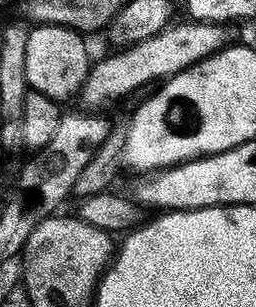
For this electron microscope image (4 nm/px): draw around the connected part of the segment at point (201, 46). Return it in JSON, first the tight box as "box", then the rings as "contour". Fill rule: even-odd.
{"box":[80,20,230,110],"contour":[[[183,20],[184,22],[178,24],[178,22],[169,25],[169,27],[162,32],[155,34],[148,40],[139,41],[138,44],[128,46],[125,49],[119,49],[109,53],[110,56],[106,56],[96,61],[89,67],[87,74],[87,80],[81,86],[80,100],[87,105],[85,106],[90,110],[103,109],[104,105],[108,102],[120,99],[122,96],[126,96],[138,88],[142,87],[148,82],[152,82],[158,78],[169,78],[175,74],[180,74],[186,67],[192,66],[196,62],[200,62],[204,58],[208,58],[210,55],[216,53],[220,49],[223,49],[229,43],[230,34],[227,27],[223,23],[215,22],[194,22],[191,20]]]}

